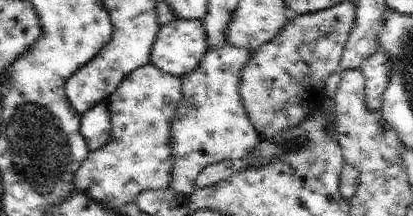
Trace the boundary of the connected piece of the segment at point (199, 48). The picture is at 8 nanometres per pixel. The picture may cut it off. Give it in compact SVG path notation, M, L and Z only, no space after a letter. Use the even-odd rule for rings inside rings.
M176 19L157 32L150 63L180 78L195 71L209 50L202 21Z

